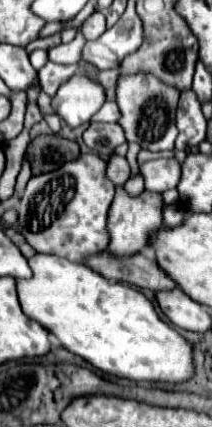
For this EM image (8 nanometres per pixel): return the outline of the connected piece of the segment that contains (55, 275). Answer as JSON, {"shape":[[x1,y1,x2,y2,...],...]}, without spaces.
{"shape":[[37,253,29,259,33,269,31,281,17,281,19,301,25,309,27,317,41,321,51,335,71,353,79,355,93,367,103,373,109,373,119,379,129,381,153,381,153,383,183,383,195,377,195,363,193,363,193,345,181,337,175,329,171,329,153,309,153,303,135,287,125,283,113,283,83,263,71,263,63,257,49,257]]}

